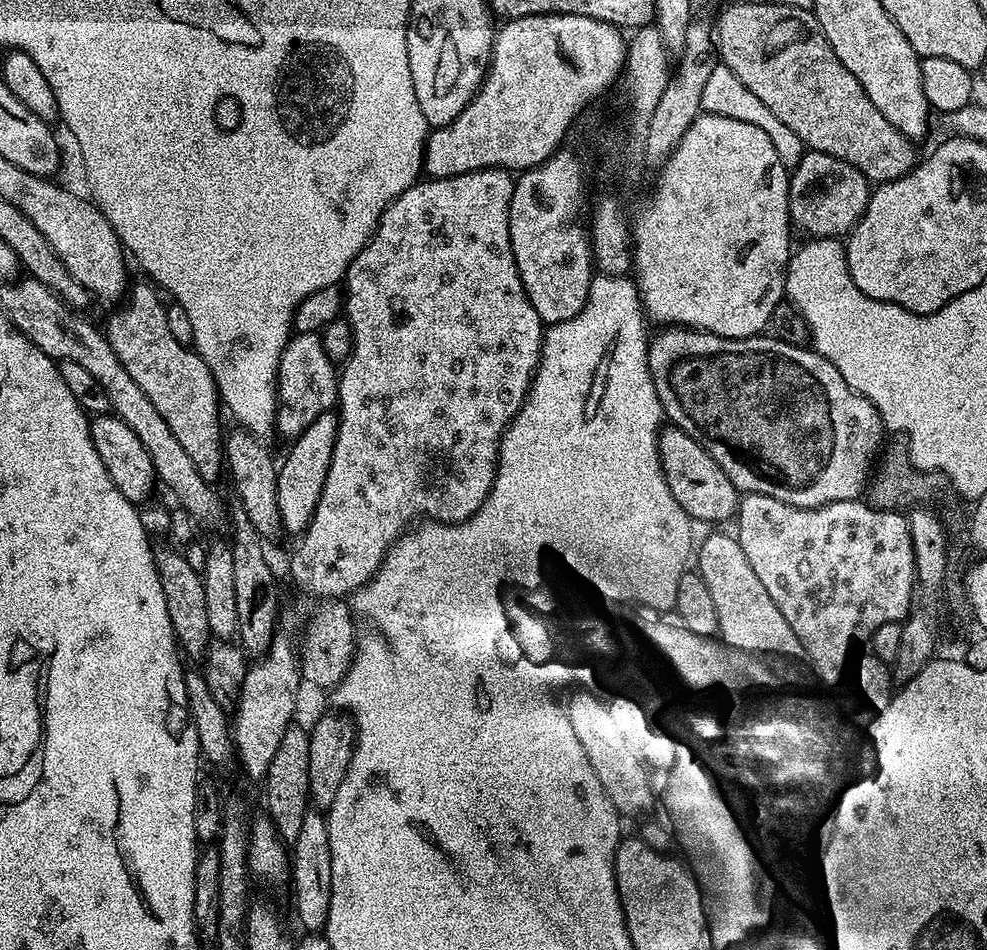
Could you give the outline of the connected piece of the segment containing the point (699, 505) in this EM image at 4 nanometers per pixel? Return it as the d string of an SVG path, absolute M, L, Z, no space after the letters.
M664 426L659 429L656 446L660 451L661 467L667 486L693 521L716 519L731 521L735 517L740 493L730 482L726 472L718 466L718 462L715 462L697 440L690 438L690 434L686 434L681 428Z

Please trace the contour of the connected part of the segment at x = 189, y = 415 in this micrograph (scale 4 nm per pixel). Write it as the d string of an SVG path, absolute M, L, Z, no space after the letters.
M143 283L131 285L126 299L119 305L121 308L109 318L108 344L118 354L118 362L122 362L126 374L154 402L154 410L166 418L166 426L174 430L174 438L182 442L182 450L190 454L190 462L194 462L198 474L204 480L216 482L226 468L225 437L220 434L220 391L216 389L210 366L206 366L195 350L170 334L167 307L165 301L160 301L161 293L151 283Z

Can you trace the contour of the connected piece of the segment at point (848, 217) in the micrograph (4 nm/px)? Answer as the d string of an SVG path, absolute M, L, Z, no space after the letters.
M811 150L805 151L804 156L798 162L798 166L791 169L788 181L788 214L791 223L797 229L805 232L805 237L818 240L829 238L844 238L851 233L868 205L868 199L872 196L870 181L863 176L850 162L842 162L830 154L822 154Z

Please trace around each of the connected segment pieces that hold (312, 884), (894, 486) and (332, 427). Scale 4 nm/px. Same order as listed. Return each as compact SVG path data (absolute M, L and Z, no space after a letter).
M309 810L302 818L302 830L290 846L290 885L292 884L292 908L296 911L296 920L308 934L320 934L330 914L330 834L325 813L320 810Z
M889 439L881 447L874 466L869 485L866 489L866 503L872 509L883 512L907 511L913 507L933 508L942 518L960 516L964 512L965 503L957 494L956 487L950 482L944 471L923 471L912 464L912 451L903 439Z
M329 410L318 414L302 434L291 441L288 457L279 465L278 510L283 531L302 534L308 529L314 510L320 501L322 486L326 486L326 474L330 470L330 458L334 458L334 442L338 438L339 415Z

